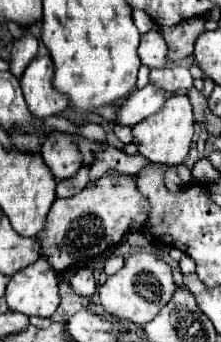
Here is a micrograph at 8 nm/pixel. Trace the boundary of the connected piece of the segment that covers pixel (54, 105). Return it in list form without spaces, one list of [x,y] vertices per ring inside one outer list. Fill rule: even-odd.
[[[43,55],[35,57],[29,63],[19,81],[29,111],[39,119],[59,115],[67,107],[65,95],[57,95],[57,91],[53,91],[51,79],[53,79],[51,57]]]

